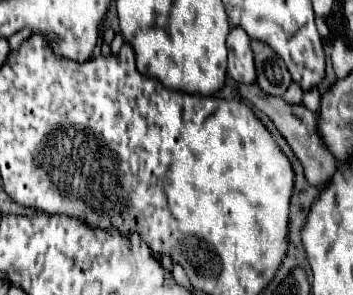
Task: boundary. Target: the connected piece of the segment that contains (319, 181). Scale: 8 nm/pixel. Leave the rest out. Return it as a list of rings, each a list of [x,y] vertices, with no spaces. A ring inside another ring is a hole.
[[[235,85],[235,87],[241,91],[241,95],[245,99],[249,99],[259,111],[263,111],[275,123],[277,131],[285,137],[285,141],[291,145],[293,153],[299,157],[299,161],[301,161],[301,165],[305,169],[305,177],[307,177],[309,185],[313,185],[313,187],[325,187],[327,181],[337,171],[337,161],[331,155],[331,151],[325,147],[325,141],[321,139],[321,135],[319,135],[319,131],[315,127],[315,121],[317,121],[315,113],[311,113],[305,105],[287,105],[283,99],[265,95],[257,85],[249,85],[249,87]],[[309,125],[311,125],[311,129],[309,129]]]

